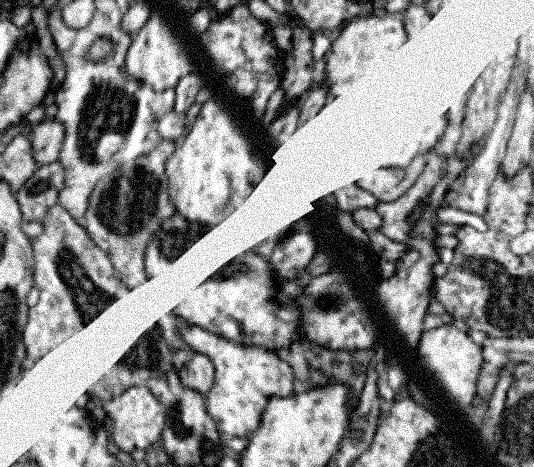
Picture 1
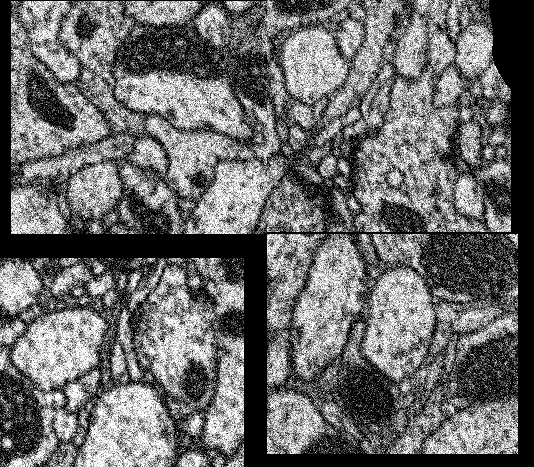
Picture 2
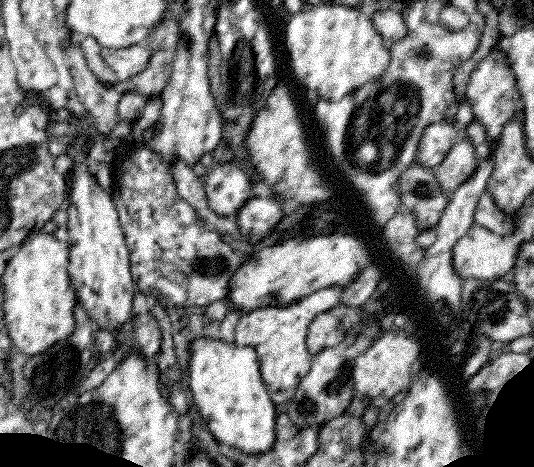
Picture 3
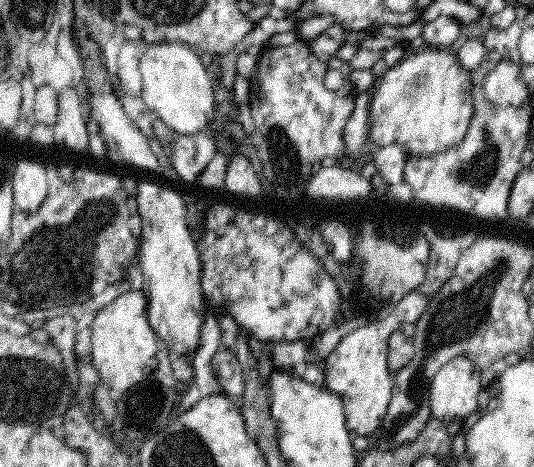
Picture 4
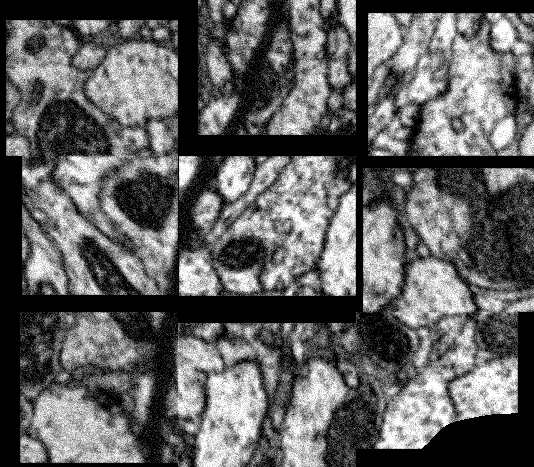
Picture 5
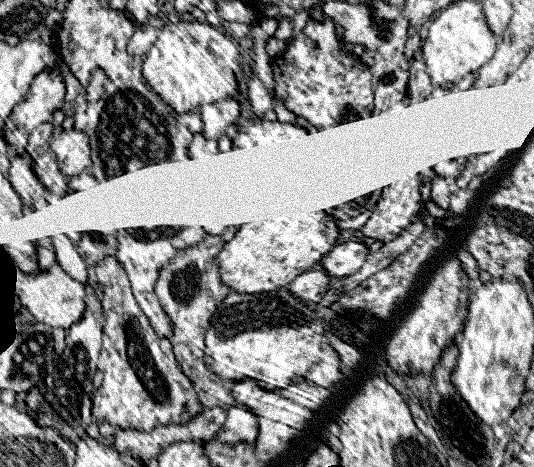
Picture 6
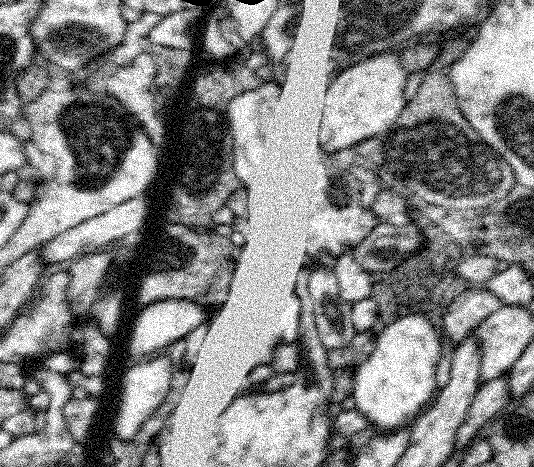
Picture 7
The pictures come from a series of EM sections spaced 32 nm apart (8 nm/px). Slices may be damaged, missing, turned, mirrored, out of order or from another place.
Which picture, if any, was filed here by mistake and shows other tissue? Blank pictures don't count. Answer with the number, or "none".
7

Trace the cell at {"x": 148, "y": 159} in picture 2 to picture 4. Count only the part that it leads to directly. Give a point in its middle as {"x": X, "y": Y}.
{"x": 398, "y": 352}

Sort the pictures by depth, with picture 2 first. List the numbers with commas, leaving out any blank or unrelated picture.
2, 6, 5, 3, 1, 4

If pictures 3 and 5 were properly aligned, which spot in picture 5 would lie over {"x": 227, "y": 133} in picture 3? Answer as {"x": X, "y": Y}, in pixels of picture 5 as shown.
{"x": 261, "y": 129}

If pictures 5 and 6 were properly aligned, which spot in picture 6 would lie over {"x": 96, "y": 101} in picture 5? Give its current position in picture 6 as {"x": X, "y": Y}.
{"x": 154, "y": 88}

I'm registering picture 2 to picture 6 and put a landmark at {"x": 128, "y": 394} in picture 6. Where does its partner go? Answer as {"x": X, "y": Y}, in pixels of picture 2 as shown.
{"x": 34, "y": 132}

